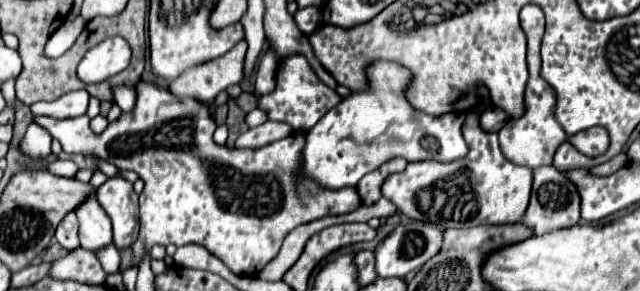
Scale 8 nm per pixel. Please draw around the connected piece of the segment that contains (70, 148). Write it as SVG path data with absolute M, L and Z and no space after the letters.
M143 81L135 87L135 91L137 91L137 105L135 105L135 109L133 109L131 113L123 113L123 115L119 117L119 121L109 123L109 127L107 127L101 135L91 133L87 115L77 117L77 119L67 119L67 121L57 121L57 119L53 119L53 117L33 117L41 127L45 127L45 129L51 133L53 139L57 139L57 141L61 143L63 151L67 151L67 153L83 153L83 155L85 155L85 153L95 153L95 155L103 157L105 161L113 163L117 169L135 171L135 173L143 179L145 189L143 189L143 193L141 193L141 197L139 197L139 205L141 205L141 213L139 213L139 235L137 235L137 239L135 239L133 245L131 245L131 253L133 253L133 263L135 263L135 265L139 265L139 263L141 263L141 257L147 255L147 253L151 253L151 249L153 249L155 245L167 247L167 245L173 244L176 247L180 247L190 243L196 243L207 247L215 257L221 259L236 275L257 275L257 273L279 253L279 247L281 247L285 235L287 235L289 231L293 231L293 229L299 227L301 223L307 223L307 221L313 221L313 219L321 219L321 217L325 217L325 215L343 215L343 213L355 211L355 209L361 205L355 187L345 187L345 189L339 189L339 191L329 191L329 189L315 187L315 183L309 183L309 181L307 181L307 183L295 181L293 175L295 175L295 171L297 171L297 167L299 167L299 163L301 163L301 151L303 151L303 145L305 145L305 135L303 135L301 131L295 131L295 133L291 133L287 139L281 139L281 141L277 141L277 143L271 143L271 145L265 145L265 147L259 147L259 149L237 149L237 147L231 147L231 149L229 149L227 145L217 145L217 143L213 141L215 121L211 119L209 109L207 109L201 101L191 99L191 97L179 99L179 97L175 97L173 93L169 93L167 89L161 89L161 87L157 87L157 85L143 83Z

